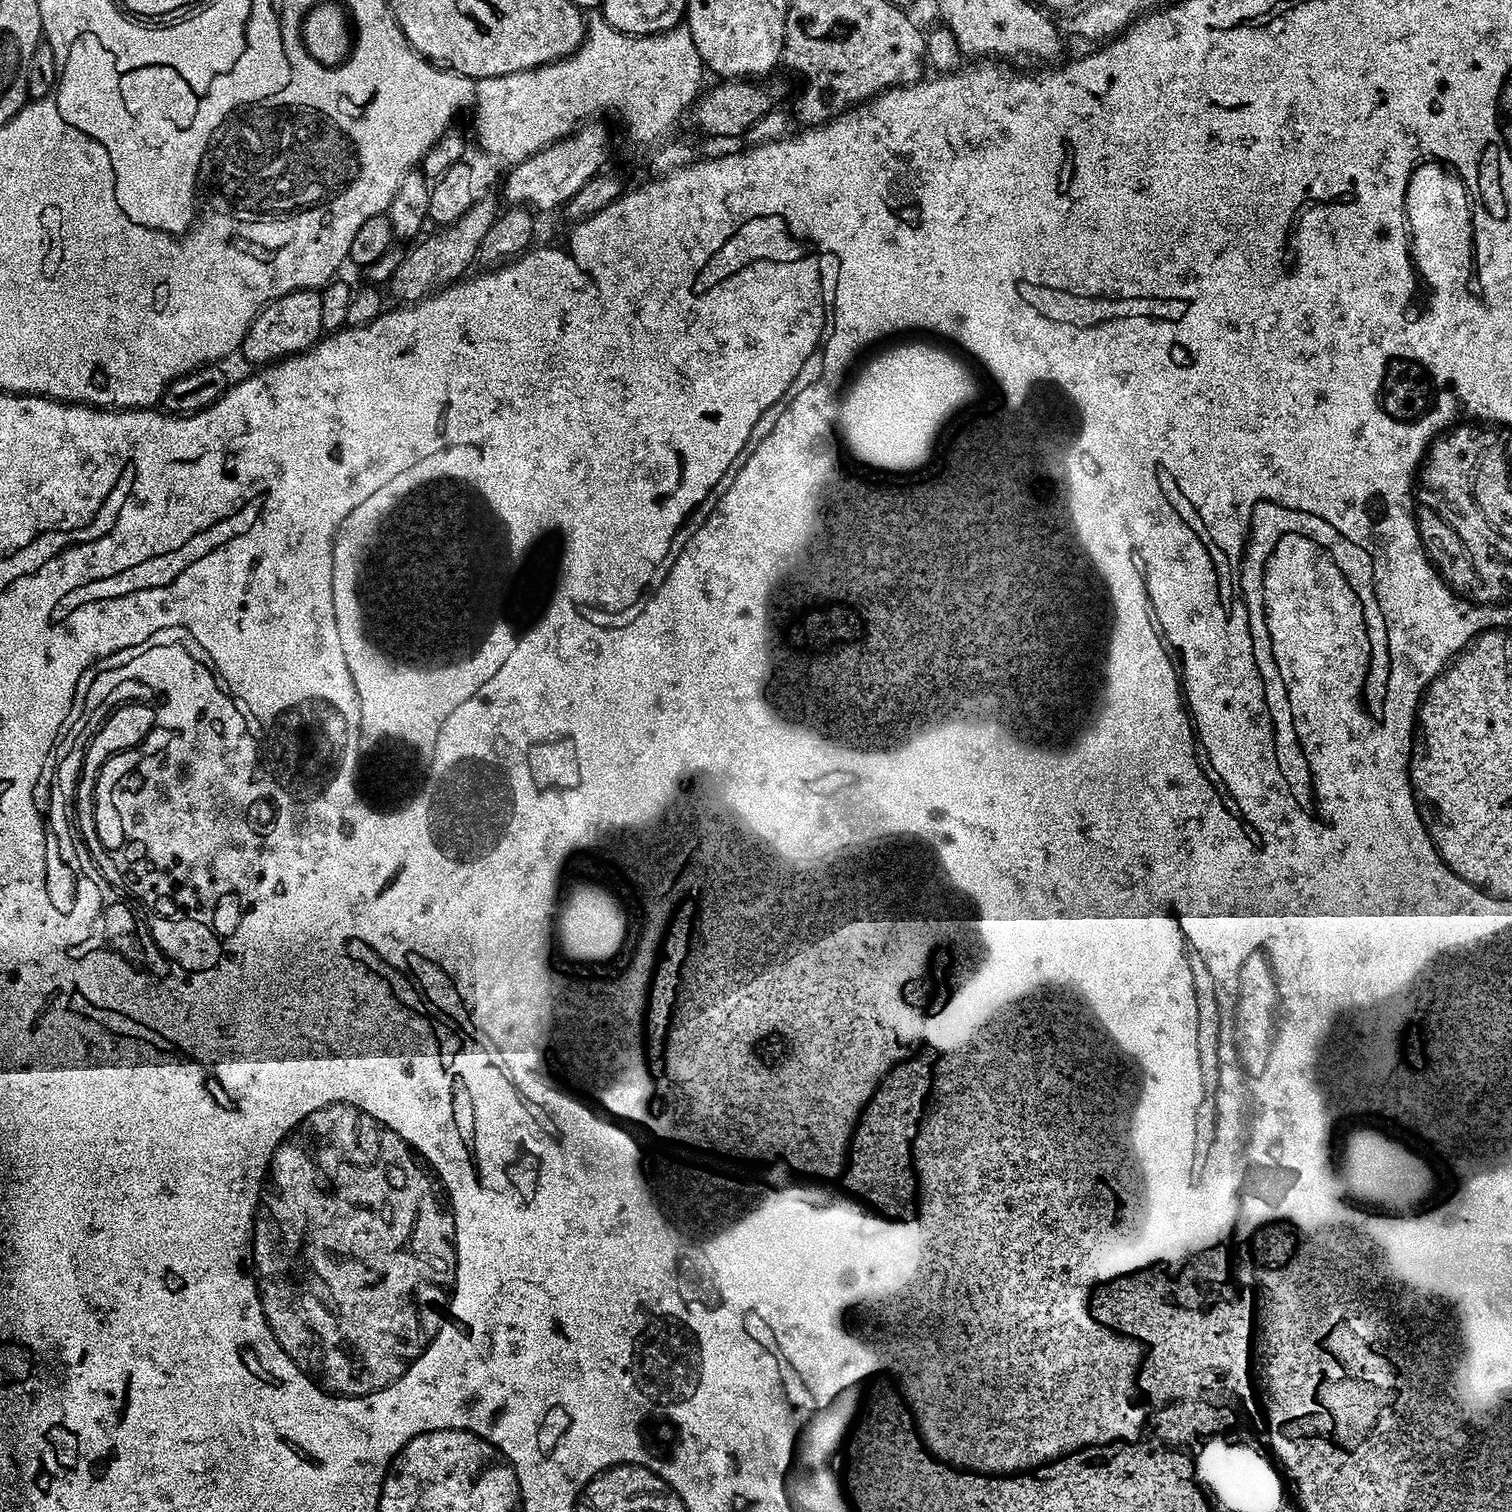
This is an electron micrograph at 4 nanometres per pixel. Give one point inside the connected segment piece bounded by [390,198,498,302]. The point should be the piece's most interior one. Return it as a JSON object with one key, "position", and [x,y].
{"position":[441,259]}

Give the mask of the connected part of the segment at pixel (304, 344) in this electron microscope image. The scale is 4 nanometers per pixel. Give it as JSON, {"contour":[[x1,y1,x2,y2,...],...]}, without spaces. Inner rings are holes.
{"contour":[[300,288,297,292,271,300,248,327,238,349,239,355,244,355,252,364,268,366,281,358,308,351,322,336,321,311,320,292,311,288]]}

